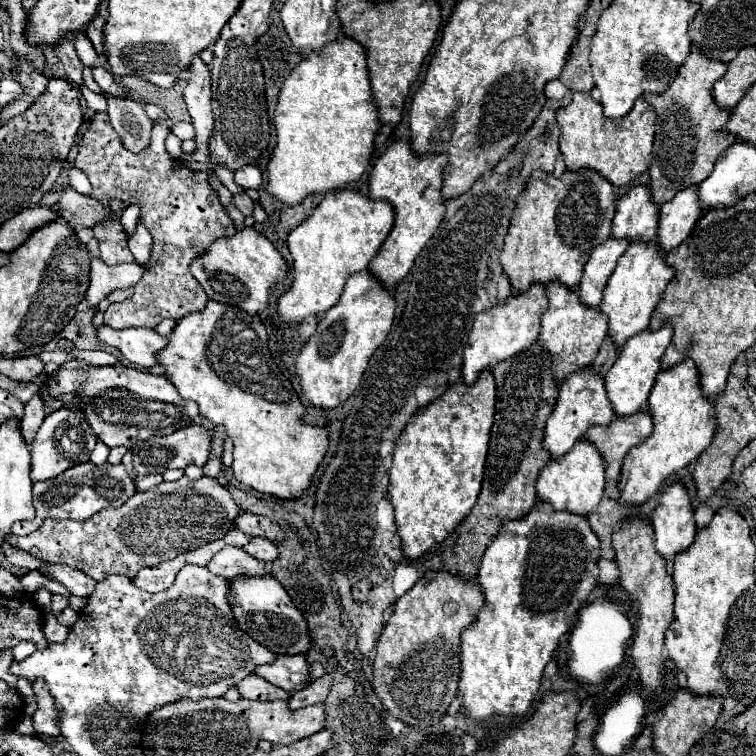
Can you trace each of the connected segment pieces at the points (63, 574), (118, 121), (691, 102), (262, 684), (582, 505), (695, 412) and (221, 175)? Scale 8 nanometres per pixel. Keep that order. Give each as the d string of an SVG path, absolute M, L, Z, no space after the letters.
M42 561L38 571L42 575L62 583L70 591L70 595L78 595L78 597L90 597L90 593L94 591L94 585L96 585L96 581L92 577L88 577L86 573L72 569L68 565L62 565L62 563Z
M106 97L106 101L110 123L124 145L128 145L130 151L142 151L152 131L152 119L146 117L142 103L122 97Z
M690 53L678 77L664 95L646 95L656 111L656 139L654 139L654 161L648 169L652 201L660 207L670 201L678 191L702 183L714 169L716 157L720 155L718 143L734 143L732 135L724 131L730 111L720 109L712 97L712 85L726 71L724 63L704 59L700 53Z
M248 675L238 683L238 691L244 699L258 699L258 701L274 701L274 699L288 699L290 695L284 689L274 687L266 679L258 675Z
M580 439L580 443L576 443L576 447L572 447L568 457L564 455L564 459L552 459L544 467L544 471L540 473L538 483L536 483L538 501L548 503L554 511L568 511L568 513L588 517L602 499L604 467L606 467L606 463L602 461L600 453L592 445L586 445Z
M684 361L668 371L658 373L648 397L648 413L652 415L654 423L652 435L644 443L634 447L622 463L622 473L618 481L618 503L626 507L646 503L648 497L656 495L672 475L694 463L700 453L712 443L716 429L714 405L700 391L698 371L692 361Z
M216 165L216 177L222 181L222 185L226 185L226 187L230 189L230 193L232 193L232 195L234 195L234 193L244 191L242 187L236 187L236 183L232 181L232 171L230 171L228 167L224 167L224 165Z

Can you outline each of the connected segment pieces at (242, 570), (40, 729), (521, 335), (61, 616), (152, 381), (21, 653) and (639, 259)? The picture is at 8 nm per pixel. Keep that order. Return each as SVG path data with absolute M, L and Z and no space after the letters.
M224 547L222 551L218 551L210 559L208 569L212 573L228 577L228 579L232 579L236 575L268 575L266 563L254 559L240 547Z
M38 679L34 685L34 693L37 702L37 709L32 715L34 719L34 731L44 735L60 735L56 729L56 707L52 703L52 695L48 691L42 679Z
M532 285L528 293L512 297L508 303L498 303L490 311L476 315L462 355L464 383L474 385L484 369L492 369L494 365L528 351L528 347L536 341L536 335L540 333L540 315L546 311L546 305L548 299L544 295L544 285Z
M66 607L64 611L60 611L60 613L56 615L56 619L58 619L64 627L72 627L72 625L76 623L76 619L78 619L78 613L76 613L72 607Z
M62 365L54 373L44 373L44 381L40 385L46 387L52 399L74 395L84 419L90 423L96 437L108 447L124 445L132 449L138 441L146 441L156 435L168 435L184 427L184 399L164 375L152 375L150 371L124 365Z
M20 641L16 647L14 647L14 659L16 661L22 661L26 657L30 657L38 647L34 647L32 641Z
M632 243L632 247L628 247L626 253L618 259L600 303L600 311L608 315L608 335L616 347L624 347L632 335L638 335L648 327L650 317L672 275L672 267L664 263L664 255L656 255L656 247L652 247L652 243Z

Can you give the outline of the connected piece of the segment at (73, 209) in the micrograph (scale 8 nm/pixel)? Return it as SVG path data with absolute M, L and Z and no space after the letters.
M64 187L60 193L60 199L56 203L58 215L62 221L66 221L70 227L92 227L100 219L106 219L106 209L96 203L96 199L88 195L80 195L74 187Z

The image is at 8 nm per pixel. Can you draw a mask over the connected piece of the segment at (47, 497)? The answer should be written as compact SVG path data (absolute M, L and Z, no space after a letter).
M82 463L76 467L70 467L68 471L60 473L54 479L48 481L36 481L34 483L34 507L36 507L36 517L32 521L20 521L12 533L16 535L28 535L32 533L46 517L50 519L76 519L76 521L86 521L90 515L98 513L104 507L112 507L118 501L118 507L130 499L136 493L134 481L128 477L124 465L110 465L104 463L102 469L92 463Z

